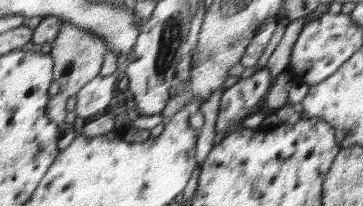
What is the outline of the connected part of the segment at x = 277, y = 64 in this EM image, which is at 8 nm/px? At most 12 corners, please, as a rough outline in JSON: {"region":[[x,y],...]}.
{"region":[[309,18],[289,22],[265,66],[270,86],[288,68],[293,46]]}

